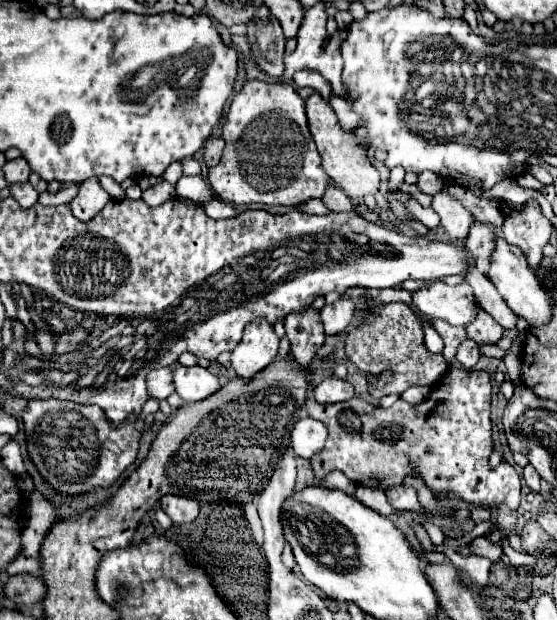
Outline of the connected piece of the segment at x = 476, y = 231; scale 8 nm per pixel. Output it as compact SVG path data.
M475 222L471 226L471 232L469 232L467 240L465 240L465 250L473 258L489 258L495 250L495 238L497 238L495 226Z

